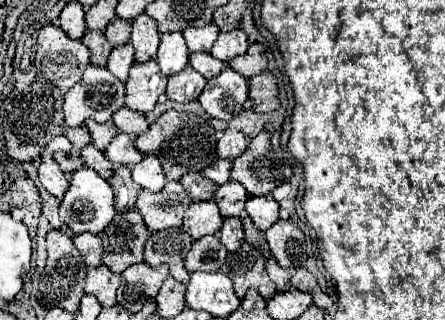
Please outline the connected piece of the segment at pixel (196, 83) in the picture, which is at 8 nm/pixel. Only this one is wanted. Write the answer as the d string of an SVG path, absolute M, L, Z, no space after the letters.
M190 65L186 71L178 73L178 75L172 75L170 81L168 81L168 89L166 89L166 95L168 99L172 101L178 101L178 103L188 103L188 101L196 101L204 89L208 81L198 73L194 71Z

